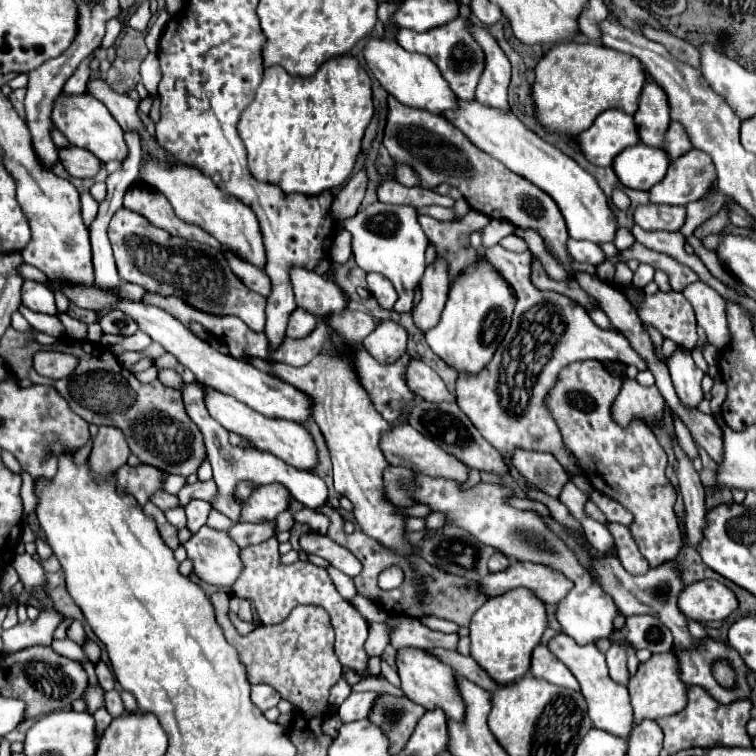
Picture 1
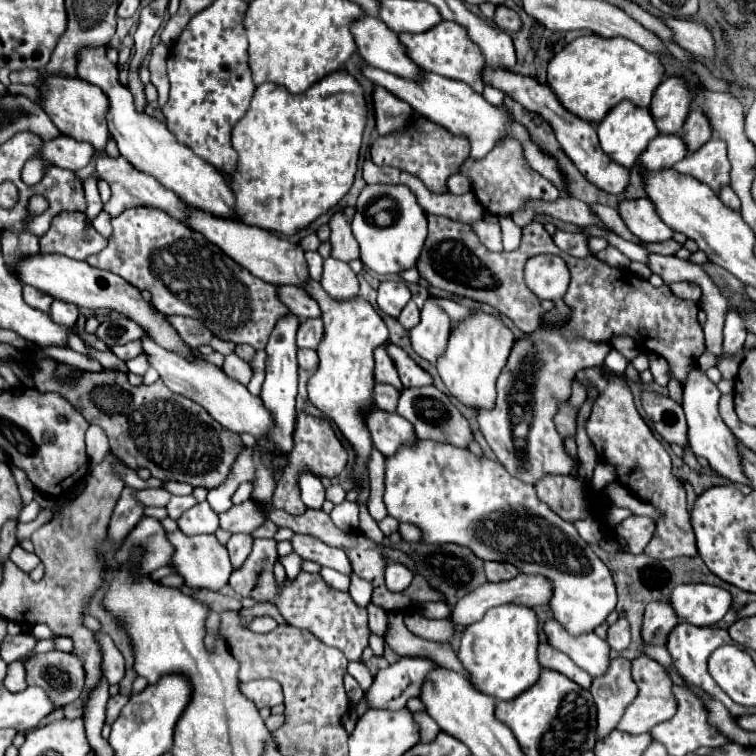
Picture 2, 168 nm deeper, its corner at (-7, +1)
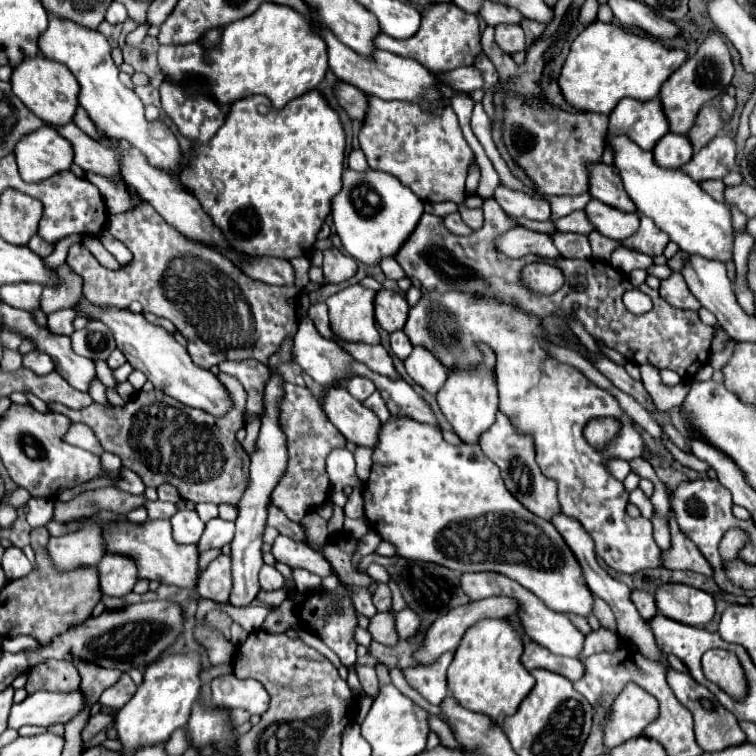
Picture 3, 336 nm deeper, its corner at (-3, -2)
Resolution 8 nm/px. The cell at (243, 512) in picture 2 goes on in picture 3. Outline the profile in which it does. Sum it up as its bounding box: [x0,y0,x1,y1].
[197,518,235,550]

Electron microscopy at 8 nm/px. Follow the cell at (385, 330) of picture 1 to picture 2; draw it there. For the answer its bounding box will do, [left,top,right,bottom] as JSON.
[373,347,403,389]

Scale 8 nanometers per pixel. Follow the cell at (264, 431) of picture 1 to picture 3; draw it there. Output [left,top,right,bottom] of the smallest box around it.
[77,298,233,418]

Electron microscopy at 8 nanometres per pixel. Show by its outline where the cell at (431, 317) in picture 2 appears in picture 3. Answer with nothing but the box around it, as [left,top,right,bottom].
[405,346,447,394]

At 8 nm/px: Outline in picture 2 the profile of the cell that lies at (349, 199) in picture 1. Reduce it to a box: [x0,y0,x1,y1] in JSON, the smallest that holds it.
[329,207,359,261]

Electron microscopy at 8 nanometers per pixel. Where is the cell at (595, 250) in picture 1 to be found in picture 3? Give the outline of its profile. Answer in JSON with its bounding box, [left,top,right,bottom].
[497,228,553,258]

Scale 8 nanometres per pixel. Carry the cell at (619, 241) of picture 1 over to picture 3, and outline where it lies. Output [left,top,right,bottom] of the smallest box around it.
[553,232,591,258]

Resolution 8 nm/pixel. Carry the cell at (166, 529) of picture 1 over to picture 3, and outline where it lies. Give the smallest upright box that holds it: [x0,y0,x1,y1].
[97,554,137,596]

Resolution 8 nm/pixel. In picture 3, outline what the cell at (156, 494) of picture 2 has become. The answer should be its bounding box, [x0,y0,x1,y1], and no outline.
[53,488,145,522]

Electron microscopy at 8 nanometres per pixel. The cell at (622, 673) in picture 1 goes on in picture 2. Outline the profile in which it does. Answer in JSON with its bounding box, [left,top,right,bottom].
[591,657,635,739]

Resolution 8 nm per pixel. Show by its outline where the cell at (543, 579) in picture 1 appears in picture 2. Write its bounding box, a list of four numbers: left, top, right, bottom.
[451,575,551,627]

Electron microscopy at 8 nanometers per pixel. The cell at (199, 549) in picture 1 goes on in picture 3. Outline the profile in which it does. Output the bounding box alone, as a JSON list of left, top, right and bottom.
[103,520,201,590]

